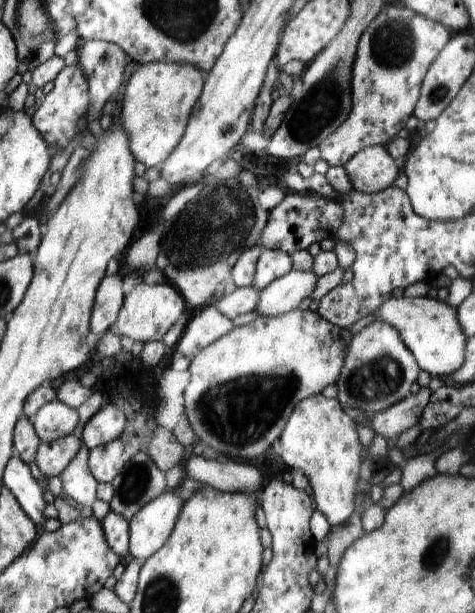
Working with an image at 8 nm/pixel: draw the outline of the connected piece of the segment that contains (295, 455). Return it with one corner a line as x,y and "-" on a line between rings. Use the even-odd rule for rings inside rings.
321,393
301,400
286,421
279,441
282,460
291,470
300,469
308,477
314,504
331,526
345,523
355,511
355,489
361,467
357,425
343,411
341,404
337,398
325,399

